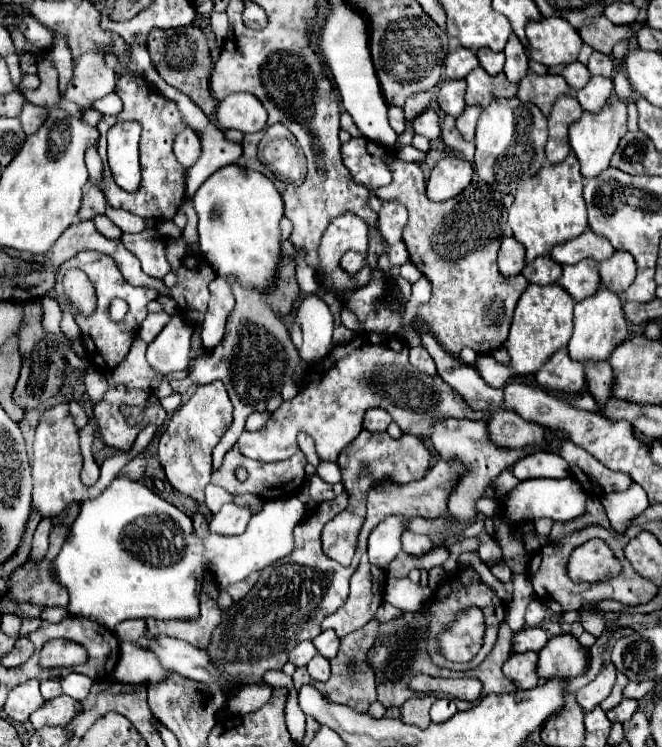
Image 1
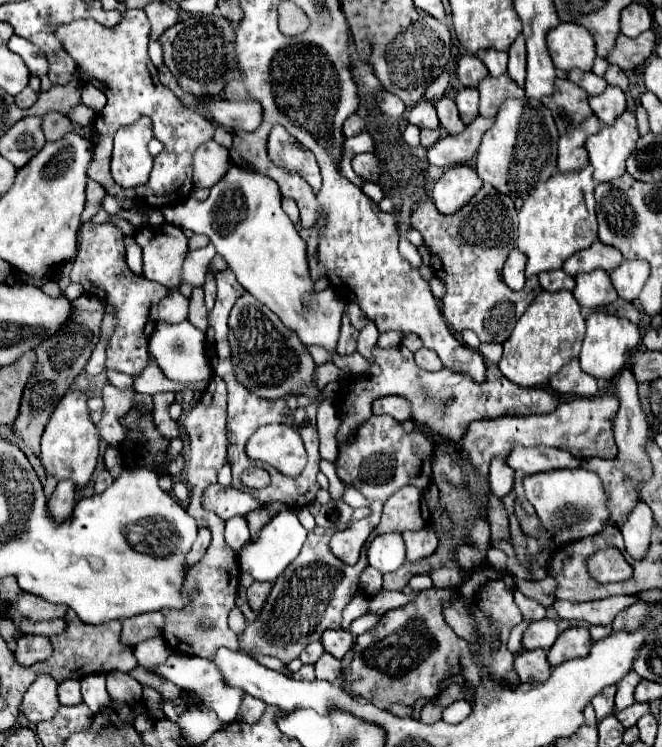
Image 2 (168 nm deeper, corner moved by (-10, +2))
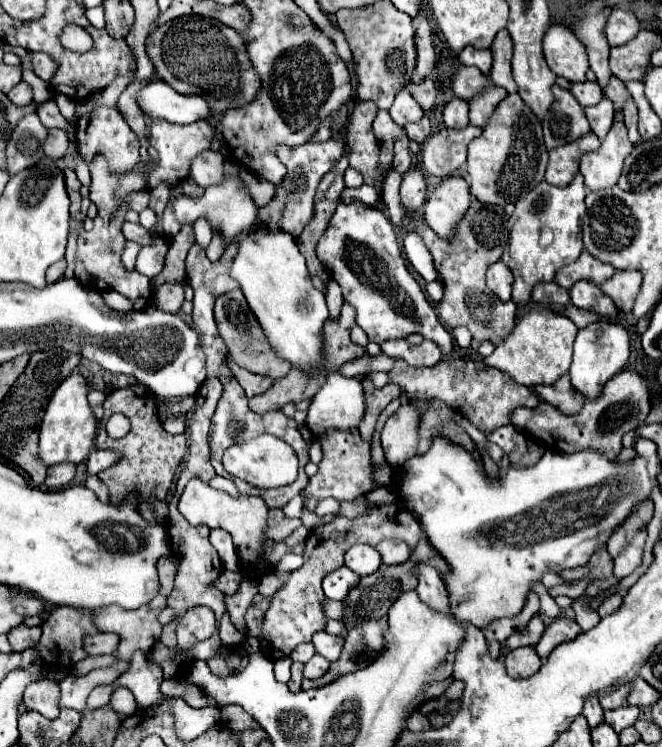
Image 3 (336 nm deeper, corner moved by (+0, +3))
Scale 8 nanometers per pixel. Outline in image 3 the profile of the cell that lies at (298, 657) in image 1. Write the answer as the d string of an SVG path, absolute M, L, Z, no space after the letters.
M309 642L309 644L299 644L293 652L291 652L291 660L293 662L309 662L311 658L313 658L313 654L315 654L315 648L313 648L313 644Z

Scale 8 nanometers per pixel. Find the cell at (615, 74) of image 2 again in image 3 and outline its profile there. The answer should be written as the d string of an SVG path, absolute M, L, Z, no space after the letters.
M611 76L609 84L603 88L603 94L605 94L605 98L613 100L615 110L621 110L621 108L623 108L623 102L625 102L625 100L627 100L627 96L629 96L629 92L627 92L625 84L623 84L621 80L617 80L615 76Z

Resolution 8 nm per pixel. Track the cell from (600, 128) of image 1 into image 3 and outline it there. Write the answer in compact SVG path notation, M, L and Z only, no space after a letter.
M621 120L613 122L609 134L603 138L599 150L585 152L579 160L579 170L589 190L601 190L615 186L621 174L625 156L633 150L627 138L627 128Z

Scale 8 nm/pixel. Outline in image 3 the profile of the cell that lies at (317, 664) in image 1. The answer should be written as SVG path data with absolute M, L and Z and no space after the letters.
M315 654L307 664L305 664L305 670L303 670L303 676L307 680L315 680L315 678L321 678L329 668L329 660L325 660L323 656Z

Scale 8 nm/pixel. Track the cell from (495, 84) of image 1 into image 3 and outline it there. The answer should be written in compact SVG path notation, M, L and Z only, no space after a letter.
M487 86L485 92L481 94L475 94L471 100L469 100L469 106L471 106L471 114L469 114L469 122L473 126L479 126L483 128L485 122L491 118L495 106L507 96L507 92L499 86Z

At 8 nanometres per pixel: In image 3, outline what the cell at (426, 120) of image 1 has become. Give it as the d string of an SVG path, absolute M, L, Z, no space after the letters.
M405 88L405 90L401 90L401 94L397 94L397 98L395 98L389 114L391 114L391 118L393 118L395 124L407 126L411 122L419 122L425 112L415 102L415 98L411 96L411 92Z

